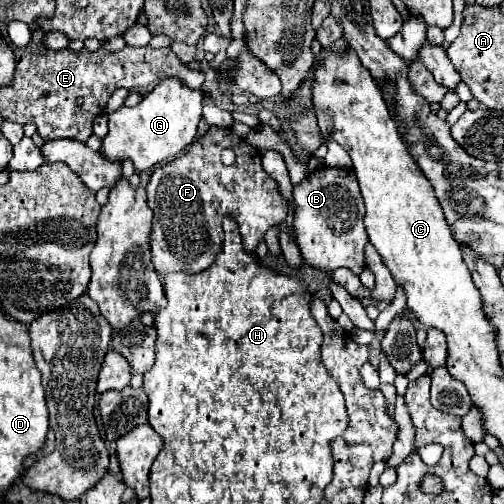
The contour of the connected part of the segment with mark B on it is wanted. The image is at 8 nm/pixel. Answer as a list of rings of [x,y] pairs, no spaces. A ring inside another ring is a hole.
[[[335,167],[315,169],[299,185],[293,187],[293,197],[293,229],[305,263],[321,273],[333,273],[339,267],[347,267],[351,273],[359,275],[365,269],[363,249],[369,239],[363,227],[365,205],[355,173],[351,169]]]

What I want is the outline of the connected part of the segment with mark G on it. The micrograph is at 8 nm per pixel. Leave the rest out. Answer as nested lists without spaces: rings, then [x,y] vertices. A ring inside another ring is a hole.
[[[179,79],[159,83],[135,107],[121,107],[109,113],[109,133],[103,137],[101,155],[107,161],[133,161],[137,173],[153,167],[163,159],[173,159],[195,141],[197,125],[201,121],[203,95],[197,89],[185,87]]]

